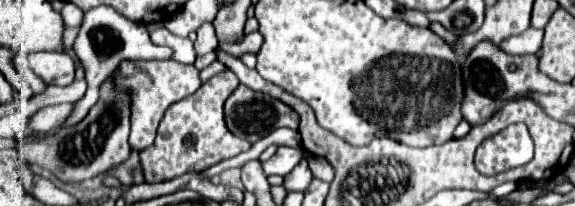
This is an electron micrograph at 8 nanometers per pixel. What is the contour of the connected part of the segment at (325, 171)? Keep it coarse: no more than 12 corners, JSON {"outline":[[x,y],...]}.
{"outline":[[310,156],[308,164],[316,178],[332,182],[334,170],[324,158]]}

